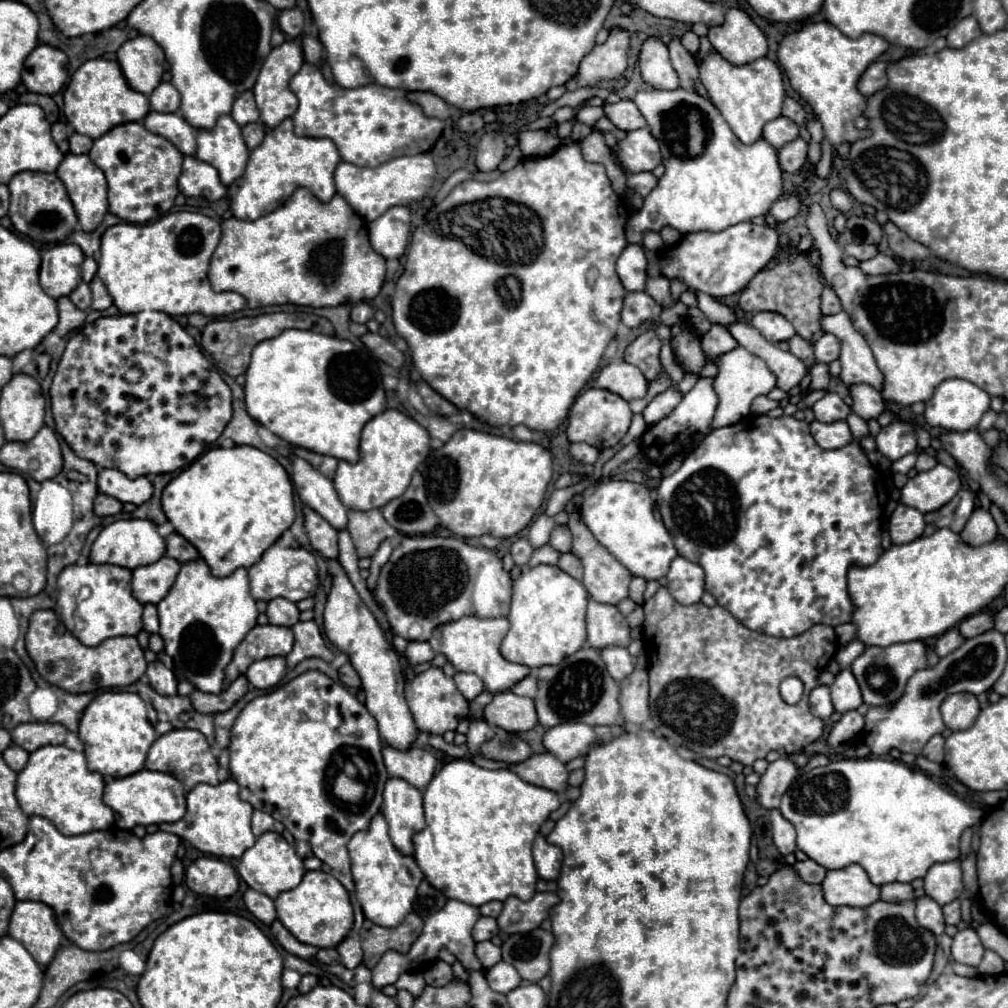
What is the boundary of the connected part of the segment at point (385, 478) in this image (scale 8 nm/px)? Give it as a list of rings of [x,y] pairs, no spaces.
[[[387,409],[363,427],[359,451],[359,463],[339,461],[333,483],[345,507],[369,511],[375,507],[383,507],[385,503],[405,493],[413,473],[419,469],[419,465],[425,461],[429,453],[429,433],[401,411]]]

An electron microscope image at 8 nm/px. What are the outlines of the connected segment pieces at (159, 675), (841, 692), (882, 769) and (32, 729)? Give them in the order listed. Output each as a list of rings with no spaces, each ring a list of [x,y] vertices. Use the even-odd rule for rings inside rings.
[[[153,661],[147,667],[147,679],[151,687],[161,695],[177,695],[177,677],[161,661]]]
[[[849,669],[839,671],[839,675],[835,677],[835,683],[829,689],[831,689],[833,707],[839,713],[847,713],[851,709],[857,709],[863,703],[857,681],[853,679],[853,673]]]
[[[879,757],[839,759],[825,767],[805,771],[785,791],[779,811],[789,823],[793,823],[797,831],[797,847],[809,859],[825,869],[843,869],[851,863],[859,863],[875,885],[893,881],[911,883],[913,879],[925,877],[931,865],[957,859],[963,831],[981,823],[981,817],[985,815],[983,809],[967,805],[965,799],[949,793],[921,769]]]
[[[21,723],[11,731],[11,737],[15,745],[31,753],[43,745],[65,743],[67,729],[57,723]]]

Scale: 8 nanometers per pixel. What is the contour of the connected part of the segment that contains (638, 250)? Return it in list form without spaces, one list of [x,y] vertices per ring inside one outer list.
[[[627,245],[617,259],[617,275],[627,291],[645,291],[647,257],[641,245]]]

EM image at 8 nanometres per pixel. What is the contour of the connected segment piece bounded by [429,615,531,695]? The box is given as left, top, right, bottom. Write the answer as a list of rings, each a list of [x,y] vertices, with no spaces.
[[[471,615],[471,617],[461,617],[457,621],[435,627],[429,643],[435,649],[435,653],[443,653],[447,657],[447,661],[453,663],[453,667],[457,671],[475,673],[477,677],[481,677],[481,681],[485,683],[485,689],[491,695],[495,695],[495,693],[509,691],[513,685],[517,685],[521,679],[525,679],[531,673],[531,669],[527,665],[511,663],[501,655],[499,645],[503,641],[507,629],[509,629],[507,617],[485,619],[485,617]]]

